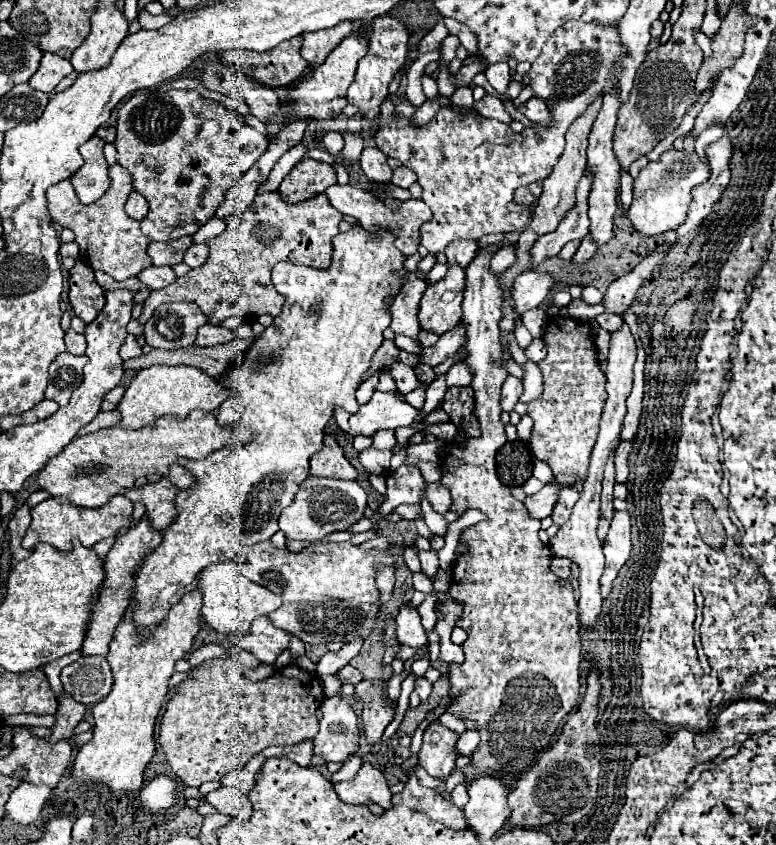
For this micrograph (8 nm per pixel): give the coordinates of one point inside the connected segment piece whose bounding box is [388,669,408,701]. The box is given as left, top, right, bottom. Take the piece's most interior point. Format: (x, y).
(394, 685)

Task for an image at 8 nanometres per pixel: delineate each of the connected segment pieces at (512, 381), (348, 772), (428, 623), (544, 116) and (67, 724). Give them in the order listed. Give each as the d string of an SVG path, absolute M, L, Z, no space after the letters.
M509 374L507 380L505 380L505 384L503 384L503 390L501 390L501 408L503 408L505 412L511 412L513 406L517 404L517 400L519 400L521 392L523 392L521 380L519 380L517 376Z
M353 755L348 761L343 764L343 767L332 775L331 782L333 784L345 780L349 780L355 776L362 765L362 758L358 755Z
M426 595L423 603L418 607L421 616L421 623L428 634L434 629L437 617L434 612L435 597L433 595Z
M529 98L525 104L517 106L517 112L521 112L523 116L527 116L529 120L537 122L537 124L549 124L551 122L551 114L547 110L547 104L539 98Z
M65 694L59 700L59 712L57 712L57 724L53 728L53 734L49 738L49 744L55 744L59 740L69 740L71 736L75 736L75 726L81 722L85 714L85 706L75 702L69 694Z

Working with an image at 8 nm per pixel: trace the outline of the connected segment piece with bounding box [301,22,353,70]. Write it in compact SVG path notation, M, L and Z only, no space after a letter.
M351 22L337 24L335 28L323 30L323 32L307 32L303 36L303 46L301 46L301 56L309 62L309 70L317 68L325 56L347 36L347 32L353 30Z

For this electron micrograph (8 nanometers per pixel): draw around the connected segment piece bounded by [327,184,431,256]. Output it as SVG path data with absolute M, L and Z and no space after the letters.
M333 184L331 188L327 188L327 196L331 200L331 204L341 212L341 214L347 214L347 216L355 216L359 220L359 224L375 234L379 230L389 230L395 234L395 246L399 252L403 252L405 256L409 254L415 254L417 248L419 248L419 226L427 220L431 220L431 210L429 206L423 202L423 200L403 200L399 202L397 208L391 208L387 206L383 200L379 200L375 194L371 194L369 190L361 190L361 188L355 188L351 184Z

